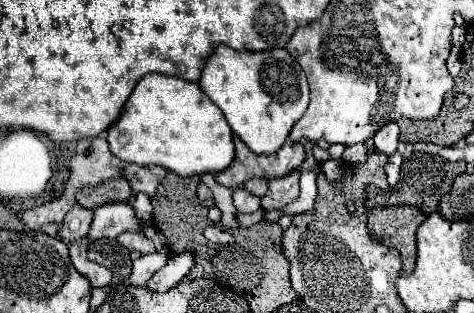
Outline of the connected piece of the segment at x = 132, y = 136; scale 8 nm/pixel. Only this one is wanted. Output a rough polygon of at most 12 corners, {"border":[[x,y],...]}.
{"border":[[146,74],[108,144],[180,176],[234,160],[232,130],[196,82]]}

